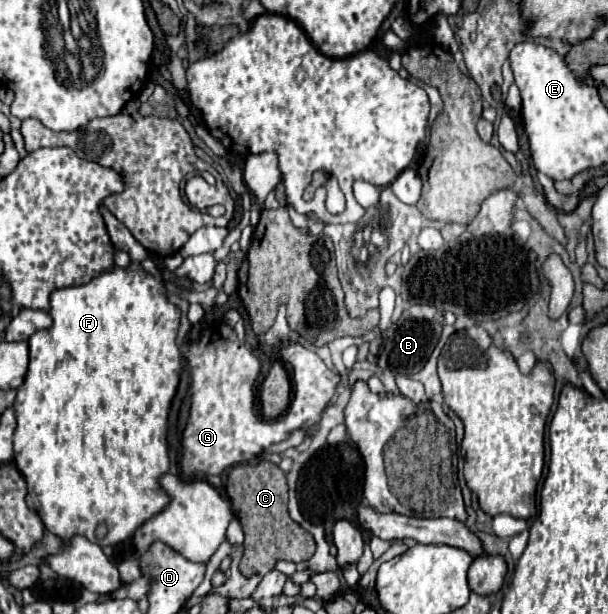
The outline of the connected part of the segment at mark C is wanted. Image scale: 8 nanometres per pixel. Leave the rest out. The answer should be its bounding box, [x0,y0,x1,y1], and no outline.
[225,462,315,578]

